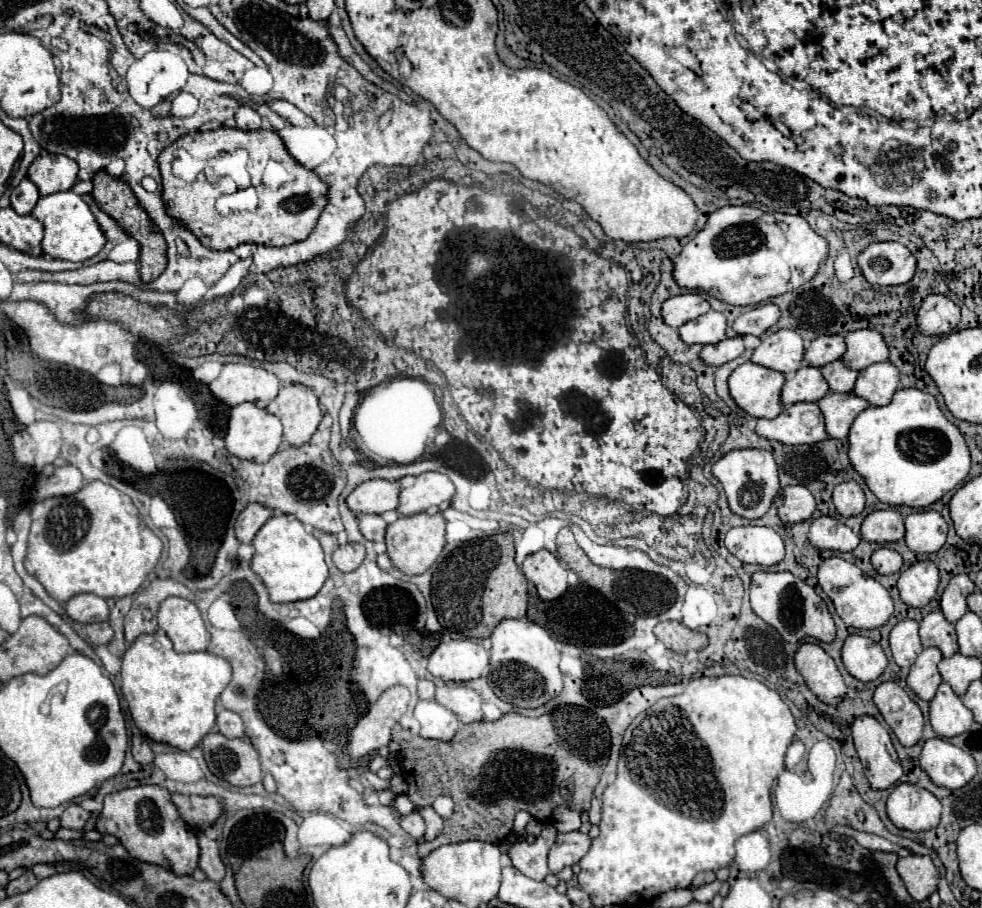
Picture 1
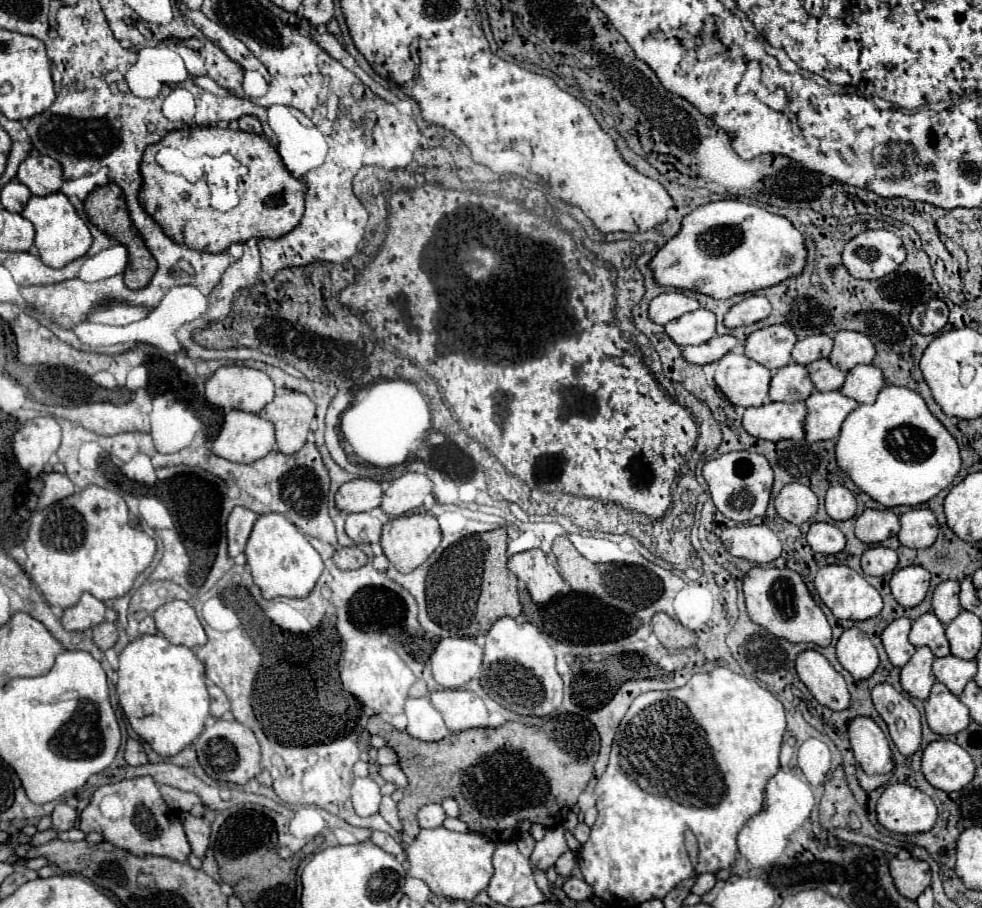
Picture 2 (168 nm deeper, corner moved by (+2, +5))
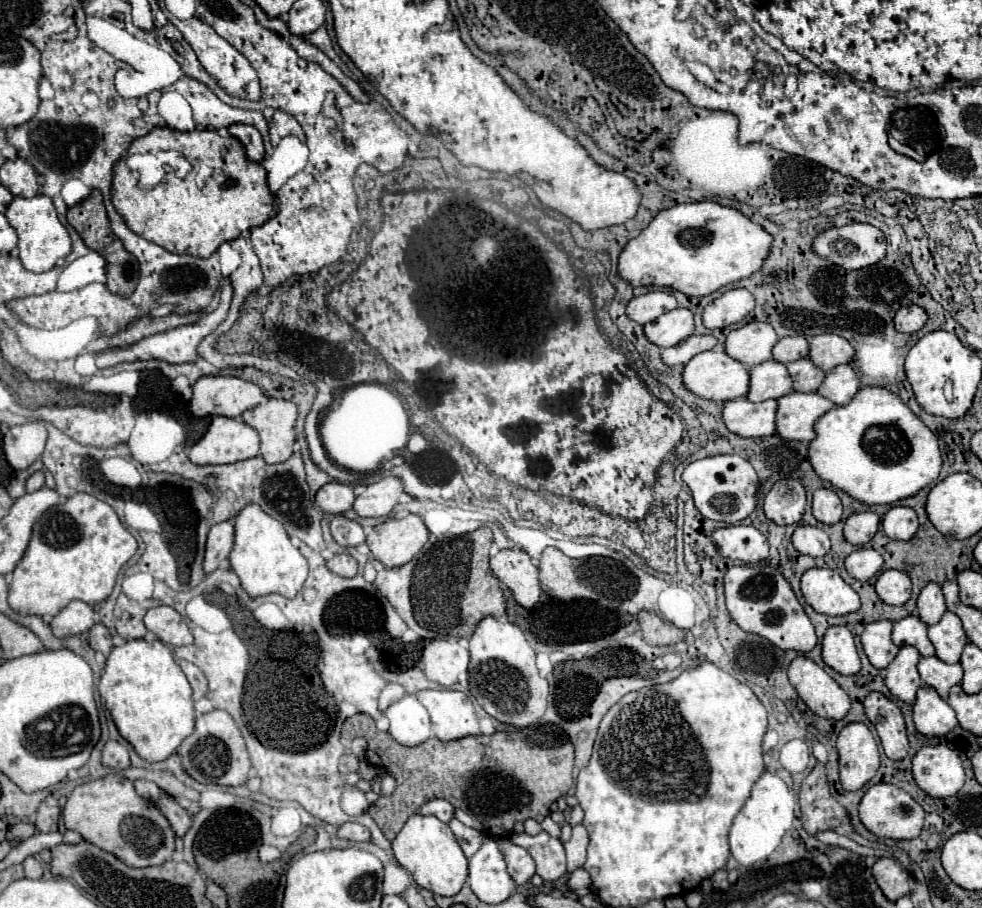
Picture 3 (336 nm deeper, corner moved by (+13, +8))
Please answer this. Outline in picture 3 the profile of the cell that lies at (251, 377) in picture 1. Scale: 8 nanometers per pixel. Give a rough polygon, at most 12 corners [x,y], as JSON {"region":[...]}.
{"region":[[202,376],[192,386],[194,416],[240,418],[262,388],[238,376]]}

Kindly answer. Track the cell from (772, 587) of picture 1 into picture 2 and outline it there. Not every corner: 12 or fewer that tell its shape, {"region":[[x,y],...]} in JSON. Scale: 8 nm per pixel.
{"region":[[799,573],[743,577],[751,621],[791,643],[831,643]]}

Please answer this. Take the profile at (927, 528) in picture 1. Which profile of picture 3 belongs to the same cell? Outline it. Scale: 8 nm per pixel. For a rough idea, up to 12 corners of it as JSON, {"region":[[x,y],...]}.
{"region":[[894,506],[882,528],[892,540],[910,540],[918,532],[912,508]]}

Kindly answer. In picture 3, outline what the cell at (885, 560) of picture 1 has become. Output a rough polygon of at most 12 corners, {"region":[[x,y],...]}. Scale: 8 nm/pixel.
{"region":[[860,548],[844,562],[856,580],[870,580],[884,558],[874,548]]}

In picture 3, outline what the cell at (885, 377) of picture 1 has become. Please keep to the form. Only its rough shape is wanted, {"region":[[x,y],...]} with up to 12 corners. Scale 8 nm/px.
{"region":[[850,364],[826,374],[818,394],[844,406],[856,396],[860,378]]}

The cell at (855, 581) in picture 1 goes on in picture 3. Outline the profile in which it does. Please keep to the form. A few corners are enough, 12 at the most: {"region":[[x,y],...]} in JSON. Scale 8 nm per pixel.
{"region":[[830,568],[806,570],[802,594],[816,612],[846,616],[858,592]]}

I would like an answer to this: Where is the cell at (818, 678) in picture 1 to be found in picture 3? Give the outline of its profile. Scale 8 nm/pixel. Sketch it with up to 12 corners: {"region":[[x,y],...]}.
{"region":[[810,658],[788,678],[814,714],[840,720],[848,694]]}

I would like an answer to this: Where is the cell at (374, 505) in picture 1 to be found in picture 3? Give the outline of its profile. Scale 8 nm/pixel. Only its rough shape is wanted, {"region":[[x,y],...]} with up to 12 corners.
{"region":[[324,484],[316,504],[324,512],[342,514],[354,506],[354,486]]}

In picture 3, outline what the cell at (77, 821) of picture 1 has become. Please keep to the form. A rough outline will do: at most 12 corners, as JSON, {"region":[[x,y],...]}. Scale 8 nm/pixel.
{"region":[[40,804],[34,824],[38,832],[56,832],[58,806]]}

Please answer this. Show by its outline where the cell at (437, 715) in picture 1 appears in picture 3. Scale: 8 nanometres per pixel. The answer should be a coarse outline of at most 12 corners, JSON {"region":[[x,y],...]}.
{"region":[[412,694],[386,710],[404,746],[432,738],[430,716]]}

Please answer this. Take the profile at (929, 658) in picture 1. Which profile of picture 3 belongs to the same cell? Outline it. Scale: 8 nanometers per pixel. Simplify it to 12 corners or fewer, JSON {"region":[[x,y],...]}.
{"region":[[902,646],[886,668],[888,690],[908,704],[916,700],[920,652]]}

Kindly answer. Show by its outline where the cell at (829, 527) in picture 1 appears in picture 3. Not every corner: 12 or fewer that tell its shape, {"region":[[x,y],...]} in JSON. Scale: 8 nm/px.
{"region":[[798,526],[792,544],[798,552],[822,558],[830,538],[818,526]]}

